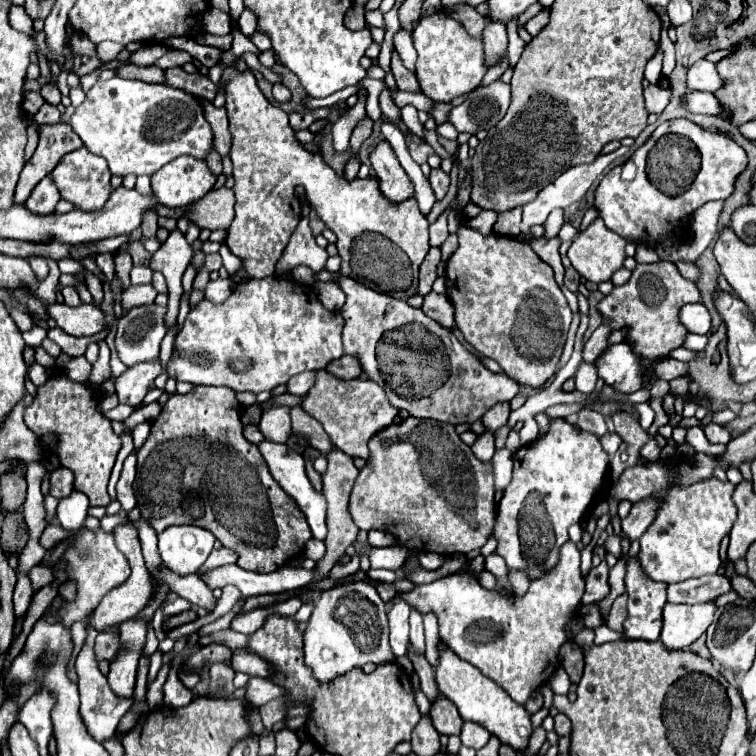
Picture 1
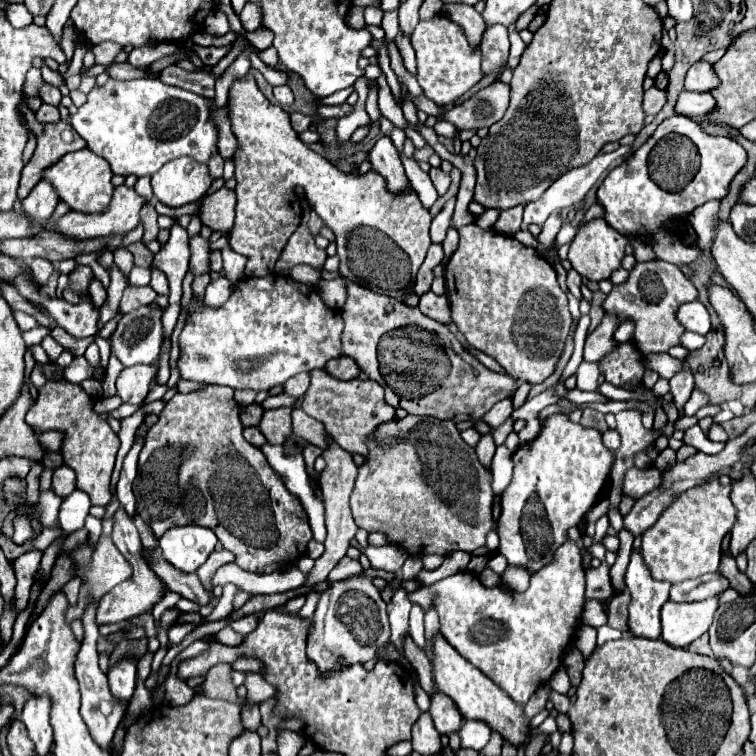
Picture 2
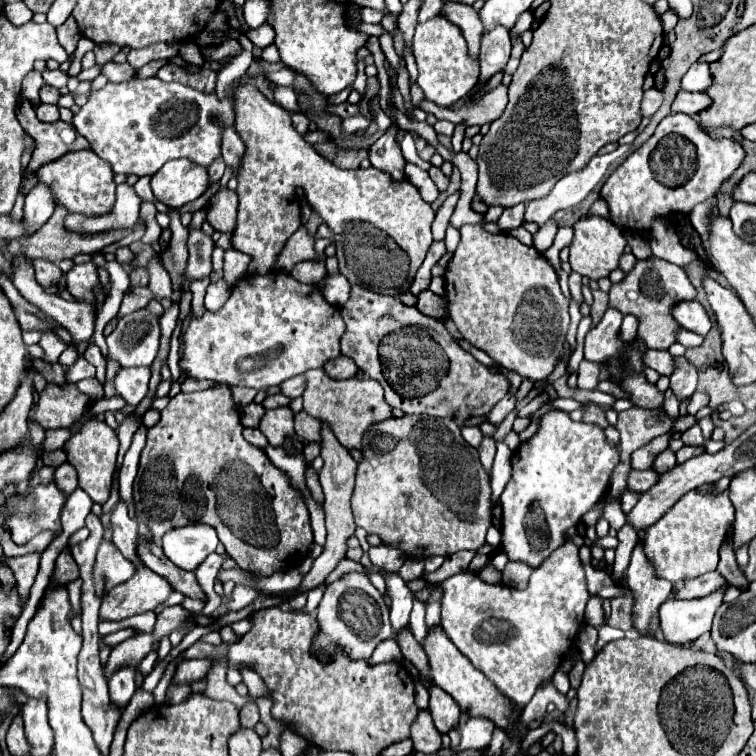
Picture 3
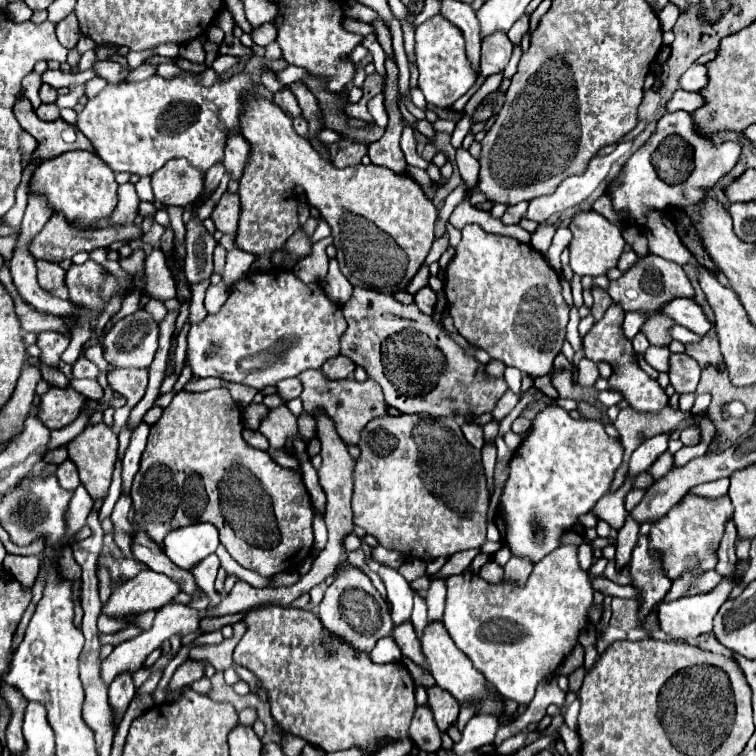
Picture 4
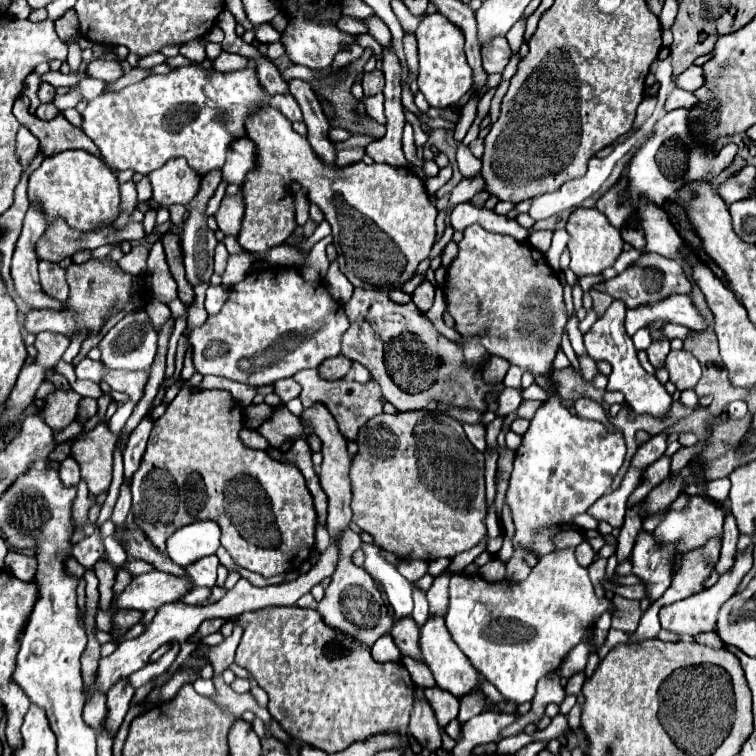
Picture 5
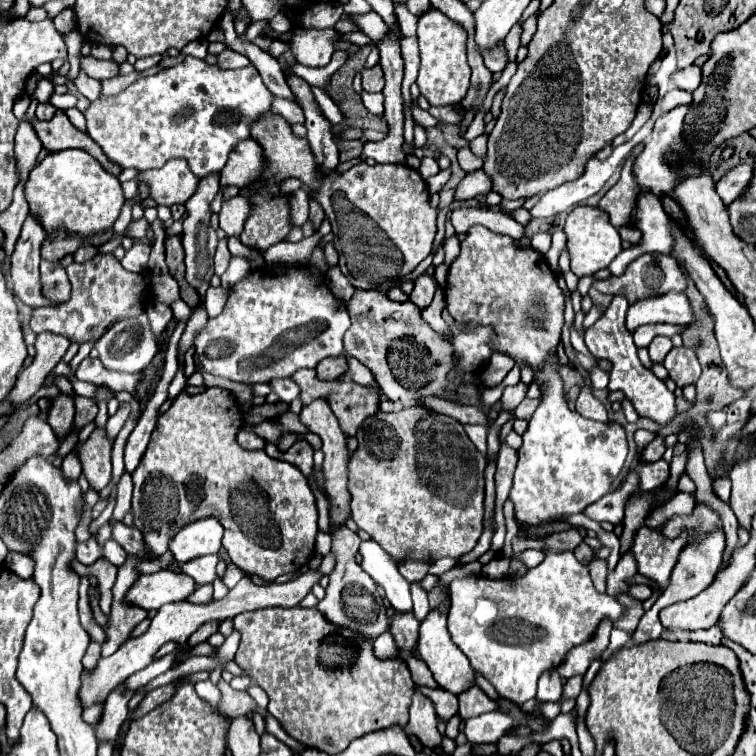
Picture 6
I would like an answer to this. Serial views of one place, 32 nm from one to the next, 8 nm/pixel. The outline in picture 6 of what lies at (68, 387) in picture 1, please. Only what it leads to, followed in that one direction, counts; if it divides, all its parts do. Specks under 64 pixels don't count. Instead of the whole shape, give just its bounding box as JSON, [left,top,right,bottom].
[48,394,114,492]

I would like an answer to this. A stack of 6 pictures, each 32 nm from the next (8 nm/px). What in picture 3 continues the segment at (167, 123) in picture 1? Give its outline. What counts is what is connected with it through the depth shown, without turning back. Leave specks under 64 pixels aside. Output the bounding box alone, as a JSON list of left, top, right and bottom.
[72,76,236,176]

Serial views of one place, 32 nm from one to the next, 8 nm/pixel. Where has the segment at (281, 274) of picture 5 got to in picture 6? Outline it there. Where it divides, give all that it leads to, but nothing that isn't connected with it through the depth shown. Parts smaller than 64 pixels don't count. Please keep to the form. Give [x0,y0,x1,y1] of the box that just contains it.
[194,266,350,384]

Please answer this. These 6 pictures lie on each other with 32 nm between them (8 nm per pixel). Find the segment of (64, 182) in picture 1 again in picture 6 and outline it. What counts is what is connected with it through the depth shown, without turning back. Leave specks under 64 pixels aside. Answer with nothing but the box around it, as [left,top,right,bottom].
[26,150,124,236]

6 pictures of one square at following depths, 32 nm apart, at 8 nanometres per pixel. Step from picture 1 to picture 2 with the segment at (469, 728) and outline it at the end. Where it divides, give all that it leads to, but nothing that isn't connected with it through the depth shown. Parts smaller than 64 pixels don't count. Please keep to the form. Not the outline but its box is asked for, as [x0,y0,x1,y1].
[460,720,492,750]

